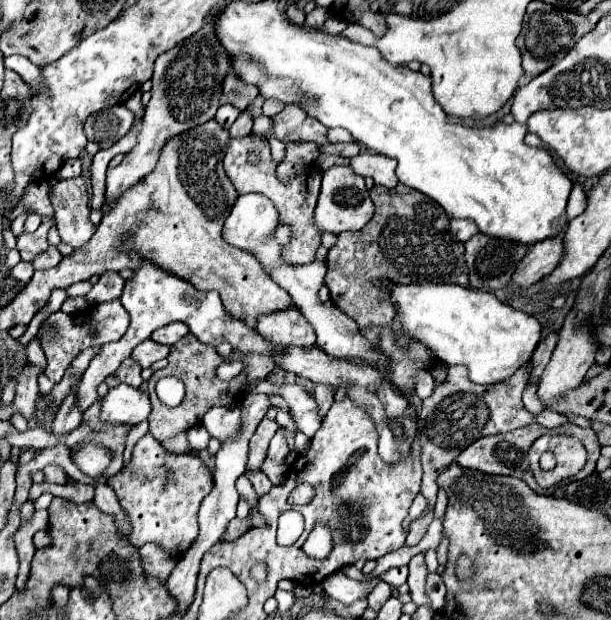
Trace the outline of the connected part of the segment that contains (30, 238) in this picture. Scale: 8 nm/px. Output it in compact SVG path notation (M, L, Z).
M44 217L42 219L42 225L36 229L36 233L24 233L24 235L18 235L16 237L16 249L20 251L20 257L22 261L32 261L38 253L42 253L46 247L48 247L48 241L46 241L46 233L48 229L54 225L54 219L50 217Z

